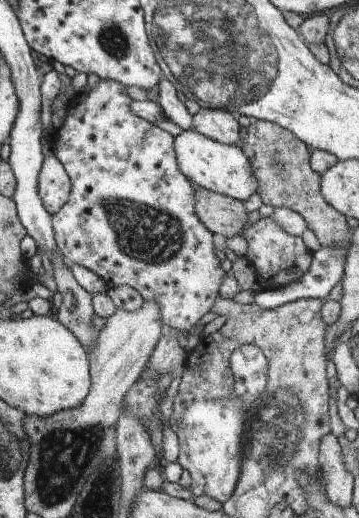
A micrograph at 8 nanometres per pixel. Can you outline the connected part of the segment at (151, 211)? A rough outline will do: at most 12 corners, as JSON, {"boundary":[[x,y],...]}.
{"boundary":[[101,79],[51,142],[68,262],[191,331],[225,271],[174,137]]}

